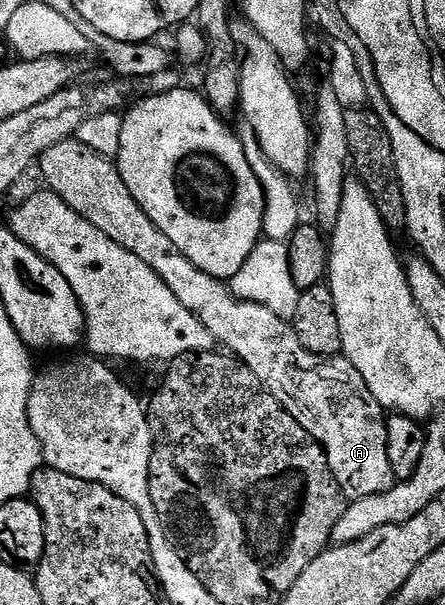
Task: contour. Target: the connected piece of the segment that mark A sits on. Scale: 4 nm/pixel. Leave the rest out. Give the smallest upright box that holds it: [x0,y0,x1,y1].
[39,137,395,499]

